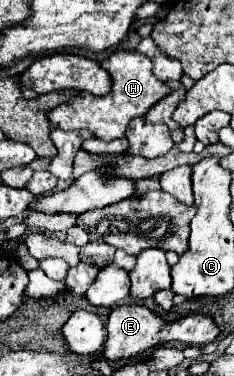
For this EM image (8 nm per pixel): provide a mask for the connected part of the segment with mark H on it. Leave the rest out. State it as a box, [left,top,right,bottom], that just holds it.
[49,50,169,140]

